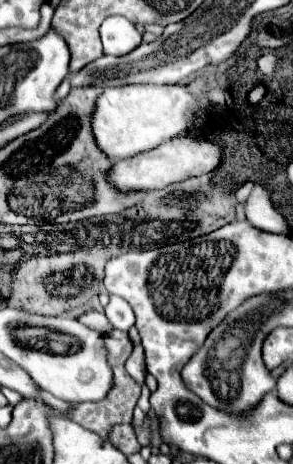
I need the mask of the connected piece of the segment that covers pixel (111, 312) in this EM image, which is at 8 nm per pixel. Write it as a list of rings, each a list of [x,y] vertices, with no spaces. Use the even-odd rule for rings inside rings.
[[[111,295],[111,301],[109,301],[109,305],[105,307],[105,315],[109,317],[109,321],[113,323],[115,329],[127,331],[131,325],[135,325],[133,309],[131,309],[129,303],[127,303],[125,299],[121,299],[121,297]]]

